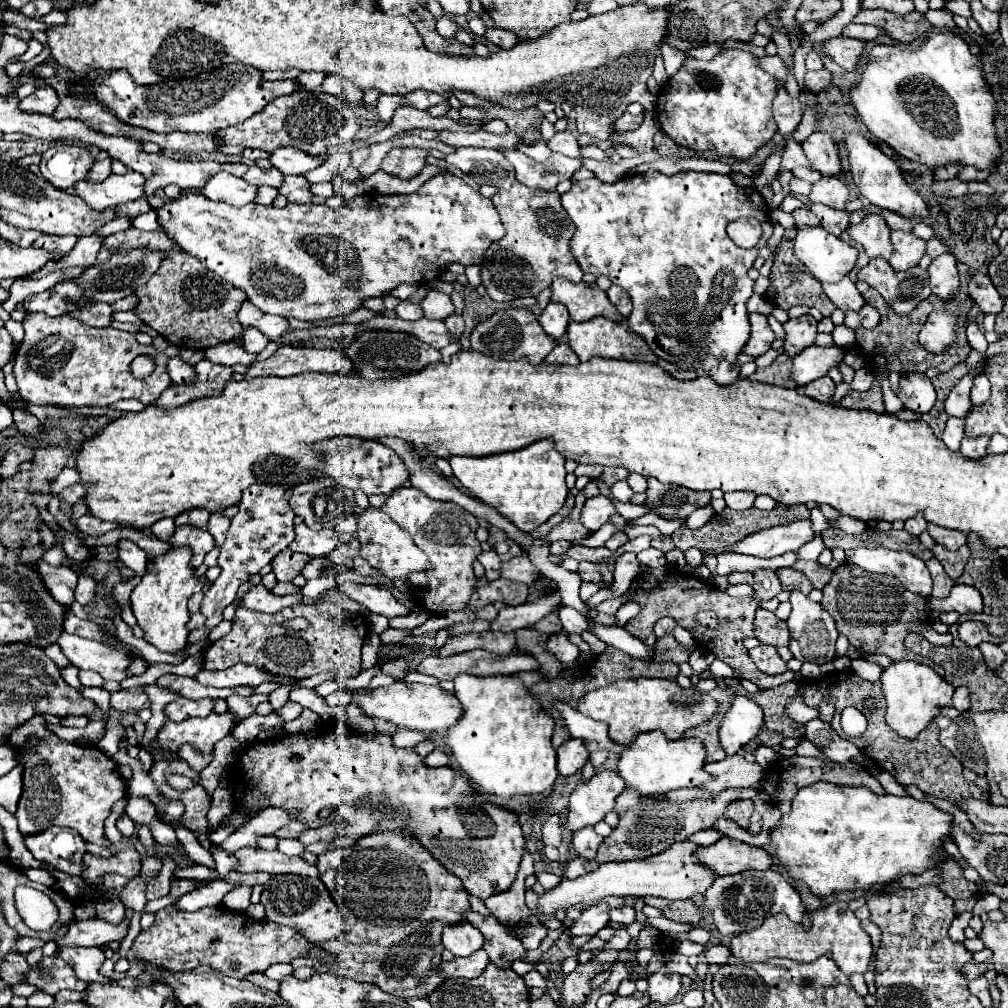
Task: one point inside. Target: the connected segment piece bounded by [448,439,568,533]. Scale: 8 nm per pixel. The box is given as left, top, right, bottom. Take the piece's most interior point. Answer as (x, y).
(527, 486)

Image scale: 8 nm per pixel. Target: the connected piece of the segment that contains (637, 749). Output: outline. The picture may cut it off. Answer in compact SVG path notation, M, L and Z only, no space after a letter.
M650 731L638 735L632 743L626 745L618 759L618 775L626 781L628 789L638 791L642 797L664 795L674 789L684 787L700 787L710 781L712 775L704 773L704 745L700 739L676 739L670 741L662 731Z

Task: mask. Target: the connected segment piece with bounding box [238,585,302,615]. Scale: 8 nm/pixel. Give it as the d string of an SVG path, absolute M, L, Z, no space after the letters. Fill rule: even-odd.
M256 585L252 587L244 599L238 603L238 607L246 607L250 611L260 611L260 613L278 613L282 611L284 607L292 607L292 605L298 605L302 603L302 595L284 595L284 597L278 597L278 595L272 595L264 585Z

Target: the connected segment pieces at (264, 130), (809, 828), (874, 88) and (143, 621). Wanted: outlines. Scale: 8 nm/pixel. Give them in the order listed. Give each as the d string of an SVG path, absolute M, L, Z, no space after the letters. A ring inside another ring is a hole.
M298 91L298 95L282 95L282 99L274 99L274 103L268 103L262 111L258 111L258 115L252 115L250 119L246 119L246 123L238 123L238 127L214 131L214 139L222 145L256 147L268 153L278 147L290 145L306 151L308 155L326 157L330 147L354 141L360 127L360 117L340 97L332 93Z
M818 781L810 787L804 787L796 793L794 801L792 801L792 809L790 813L782 815L778 827L770 829L770 843L776 851L776 861L782 861L788 875L792 875L794 879L806 883L810 887L810 891L816 895L816 897L826 897L834 891L856 891L856 889L864 889L864 887L870 887L870 885L876 885L876 883L888 883L892 877L896 875L904 875L904 873L922 873L926 871L932 863L930 863L930 855L934 849L942 847L942 839L944 837L950 837L950 823L952 823L952 815L936 809L932 803L928 801L916 801L912 797L894 797L894 795L874 795L872 791L868 791L866 787L842 787L842 785L834 785L834 783L826 783L826 781Z
M952 31L934 33L916 49L884 43L874 45L868 53L860 81L850 87L848 97L876 139L888 143L900 155L912 161L920 161L928 167L960 161L962 165L986 169L990 163L996 163L1002 153L994 131L994 97L982 77L978 57L970 51L968 43Z
M170 547L162 555L148 557L146 573L130 595L132 611L146 635L144 639L166 653L174 653L186 647L188 599L204 587L204 583L200 583L194 577L194 567L190 565L190 559L192 559L190 547Z

